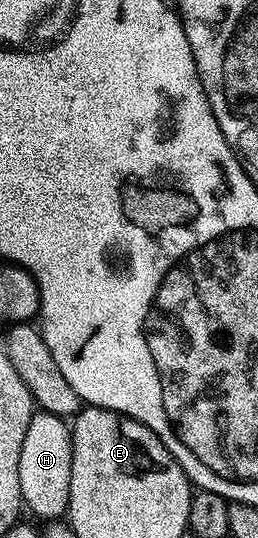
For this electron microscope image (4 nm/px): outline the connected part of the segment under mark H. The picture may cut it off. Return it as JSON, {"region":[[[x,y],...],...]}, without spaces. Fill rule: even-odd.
{"region":[[[35,411],[19,457],[20,495],[28,512],[30,510],[44,521],[57,521],[66,516],[70,501],[72,456],[72,430],[68,422],[47,411]]]}

